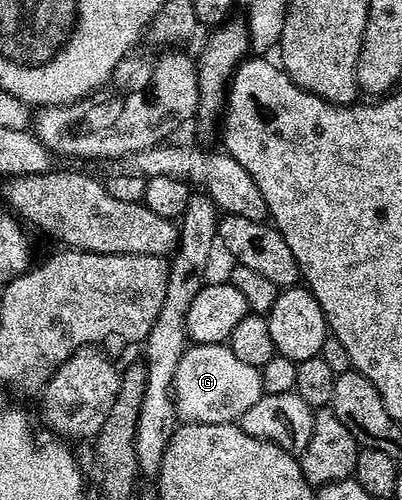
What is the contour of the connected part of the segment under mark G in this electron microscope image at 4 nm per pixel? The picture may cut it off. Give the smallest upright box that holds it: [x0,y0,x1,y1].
[173,343,263,424]

